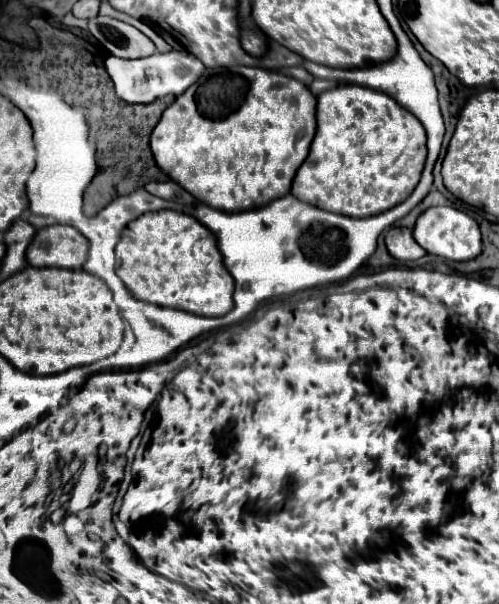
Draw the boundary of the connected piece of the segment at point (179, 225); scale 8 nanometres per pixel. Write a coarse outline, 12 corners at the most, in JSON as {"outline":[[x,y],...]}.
{"outline":[[191,215],[125,227],[117,275],[137,299],[233,309],[217,239]]}

